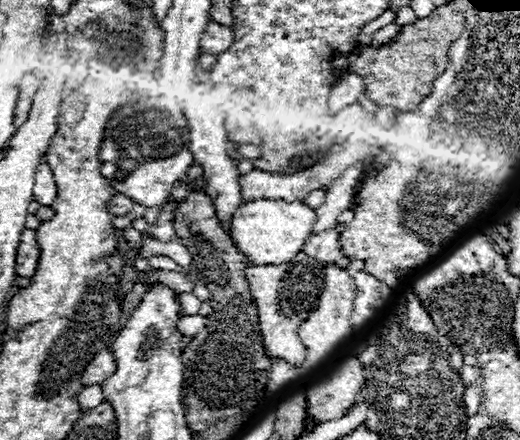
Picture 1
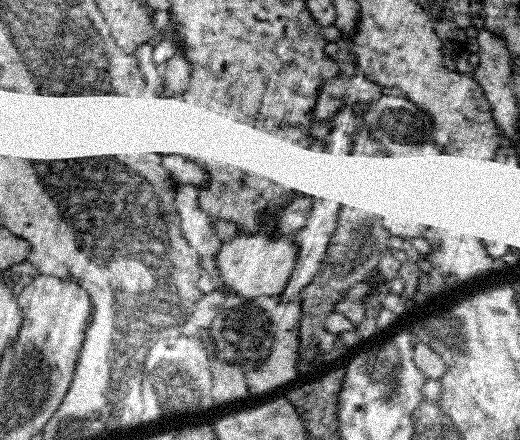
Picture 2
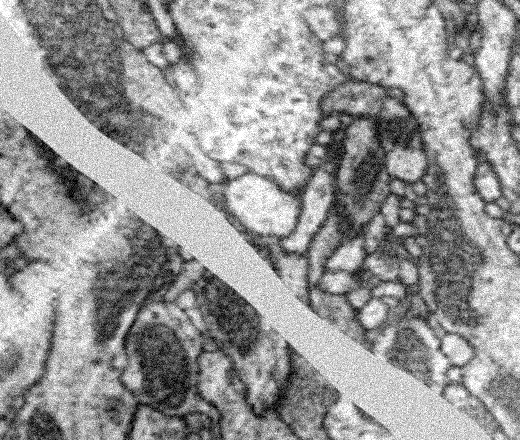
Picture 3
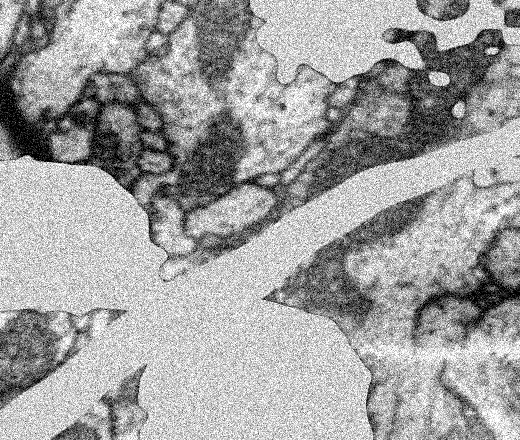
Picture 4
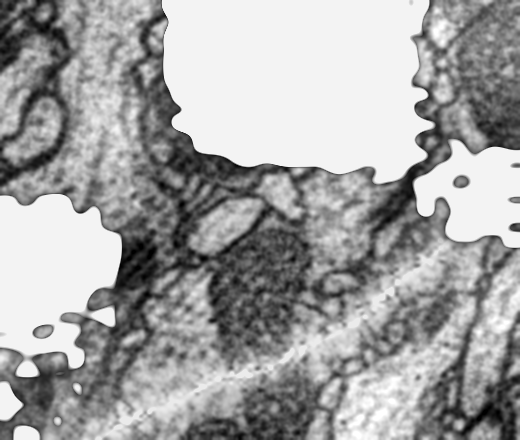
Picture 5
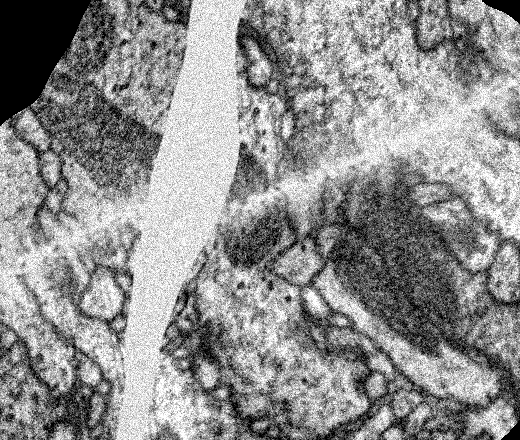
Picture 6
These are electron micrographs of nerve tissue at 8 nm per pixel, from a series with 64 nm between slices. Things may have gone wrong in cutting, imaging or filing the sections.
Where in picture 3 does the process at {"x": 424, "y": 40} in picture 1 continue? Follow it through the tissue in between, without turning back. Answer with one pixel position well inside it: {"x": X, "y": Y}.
{"x": 138, "y": 23}

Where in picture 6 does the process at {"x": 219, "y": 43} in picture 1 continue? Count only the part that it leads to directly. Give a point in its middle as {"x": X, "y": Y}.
{"x": 50, "y": 161}

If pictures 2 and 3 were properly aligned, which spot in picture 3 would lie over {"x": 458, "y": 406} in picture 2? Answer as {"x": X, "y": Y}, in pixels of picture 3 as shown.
{"x": 486, "y": 387}

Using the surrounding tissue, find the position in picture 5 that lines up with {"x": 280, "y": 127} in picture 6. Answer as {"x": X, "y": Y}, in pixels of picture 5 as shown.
{"x": 163, "y": 287}

